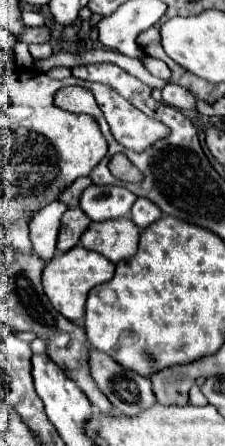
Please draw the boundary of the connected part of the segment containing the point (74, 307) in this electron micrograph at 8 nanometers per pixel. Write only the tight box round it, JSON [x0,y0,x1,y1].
[42,245,114,321]

